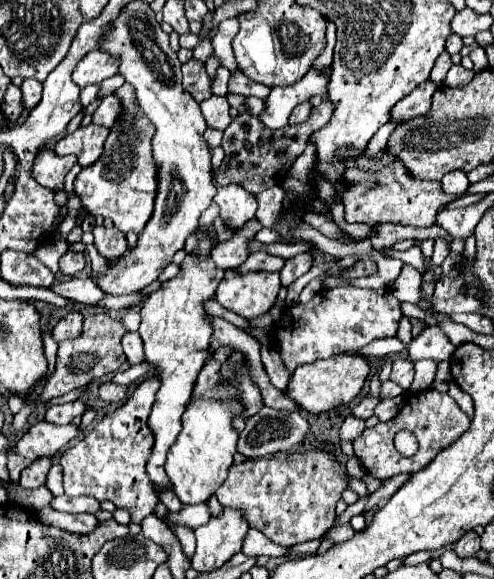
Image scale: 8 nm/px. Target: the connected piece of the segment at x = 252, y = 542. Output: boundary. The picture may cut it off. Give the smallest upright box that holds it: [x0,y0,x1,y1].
[241,528,287,558]

